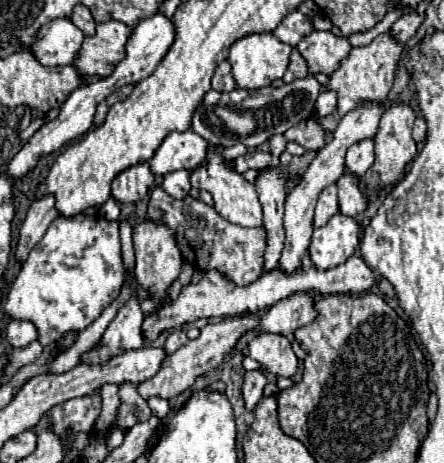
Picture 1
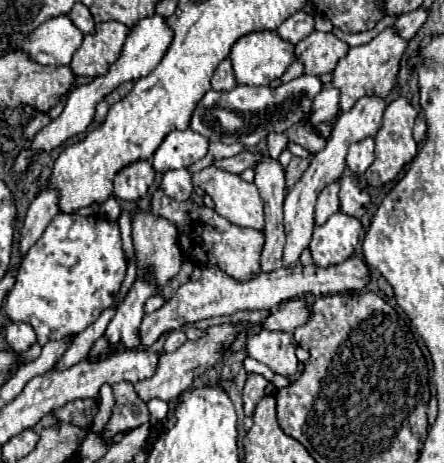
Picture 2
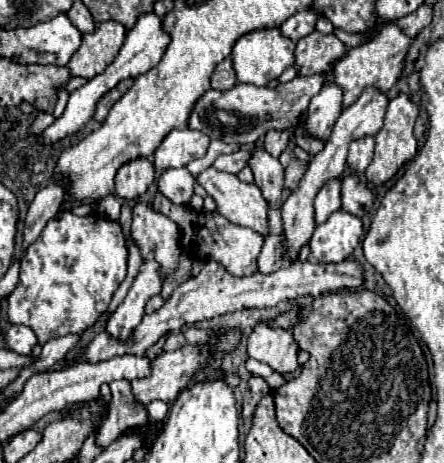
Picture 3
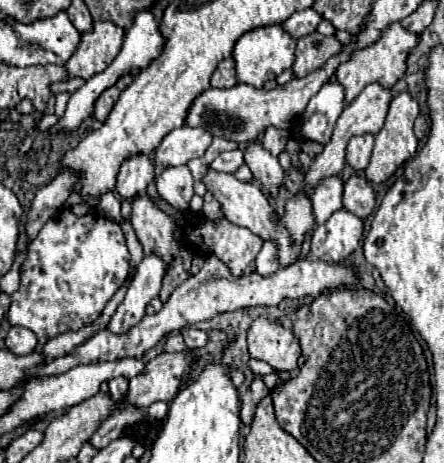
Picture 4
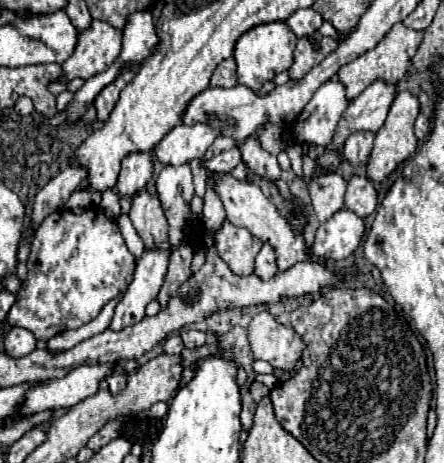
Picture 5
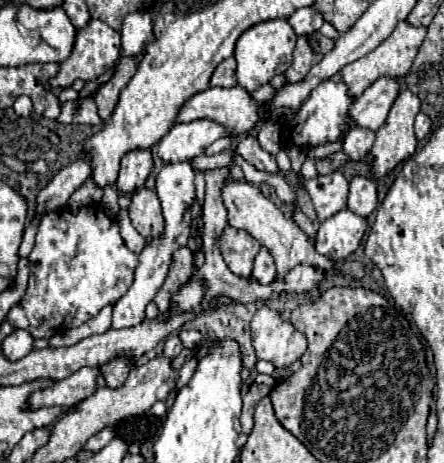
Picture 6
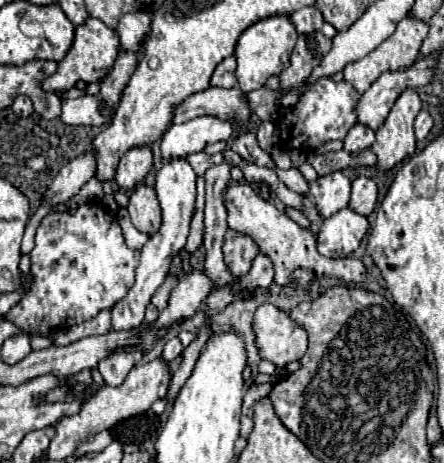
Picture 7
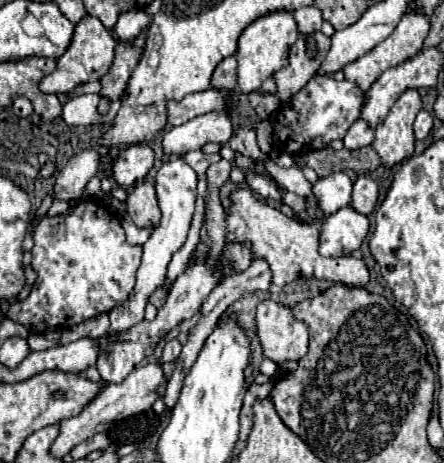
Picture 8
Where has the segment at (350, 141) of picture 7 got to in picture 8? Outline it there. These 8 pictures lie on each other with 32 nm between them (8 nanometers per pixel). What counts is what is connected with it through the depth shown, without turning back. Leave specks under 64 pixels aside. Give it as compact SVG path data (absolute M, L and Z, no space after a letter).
M356 120L350 130L344 136L344 148L346 150L358 150L364 146L370 146L374 140L374 130L364 120Z

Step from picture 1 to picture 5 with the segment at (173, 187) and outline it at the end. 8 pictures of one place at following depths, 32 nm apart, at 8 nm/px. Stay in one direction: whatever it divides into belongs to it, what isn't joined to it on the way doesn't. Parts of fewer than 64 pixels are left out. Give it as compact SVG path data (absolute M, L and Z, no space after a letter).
M164 166L164 170L156 178L156 190L170 224L170 244L178 248L186 242L186 228L190 222L190 200L194 196L190 166Z

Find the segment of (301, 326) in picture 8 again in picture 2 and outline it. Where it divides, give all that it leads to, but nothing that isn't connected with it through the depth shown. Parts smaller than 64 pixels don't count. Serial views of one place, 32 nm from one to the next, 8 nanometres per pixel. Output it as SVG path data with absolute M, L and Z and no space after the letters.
M260 328L258 334L248 340L248 356L266 364L274 374L292 376L298 370L294 340L286 332L270 332Z

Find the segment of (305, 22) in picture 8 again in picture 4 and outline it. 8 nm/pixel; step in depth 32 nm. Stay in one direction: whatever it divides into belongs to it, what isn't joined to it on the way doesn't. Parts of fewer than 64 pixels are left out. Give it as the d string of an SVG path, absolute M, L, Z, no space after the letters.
M312 8L308 10L300 10L294 12L286 22L284 22L284 32L288 32L292 38L302 38L308 36L316 30L316 26L320 24L320 14L314 12Z

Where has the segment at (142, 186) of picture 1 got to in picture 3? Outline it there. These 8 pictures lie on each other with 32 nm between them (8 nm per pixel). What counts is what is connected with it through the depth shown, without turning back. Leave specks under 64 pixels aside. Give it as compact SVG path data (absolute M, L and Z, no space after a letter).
M136 158L128 164L124 164L116 174L116 196L124 200L136 200L140 198L148 186L154 182L154 166L146 158Z

